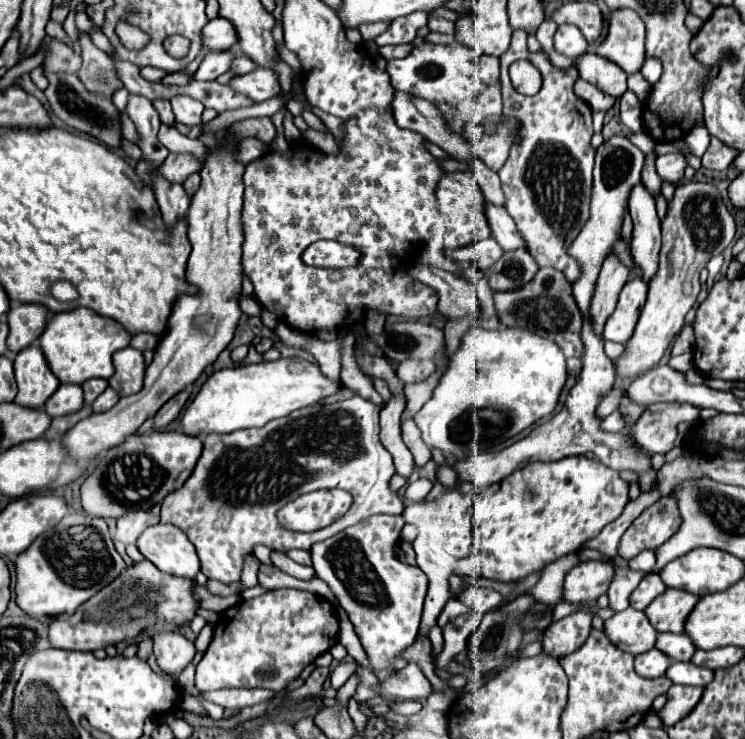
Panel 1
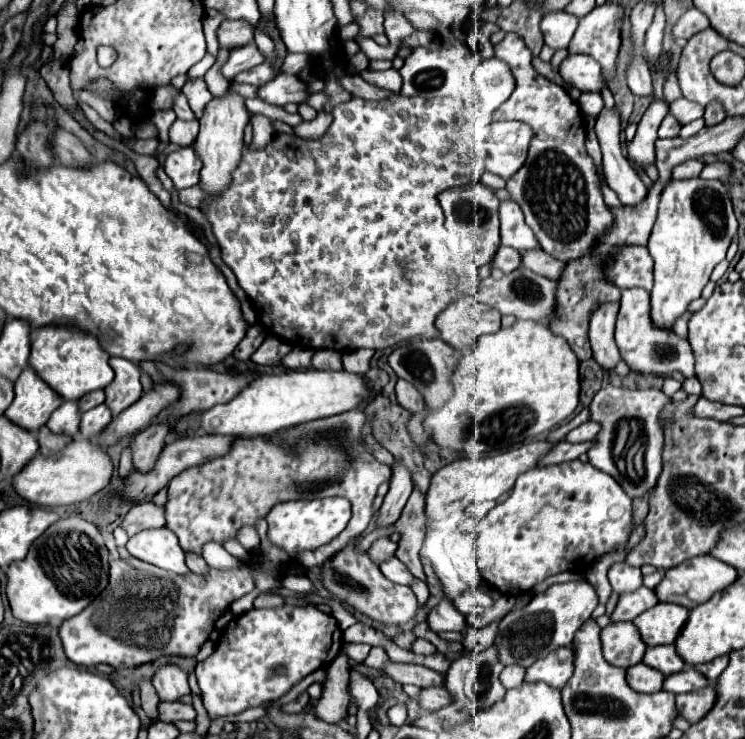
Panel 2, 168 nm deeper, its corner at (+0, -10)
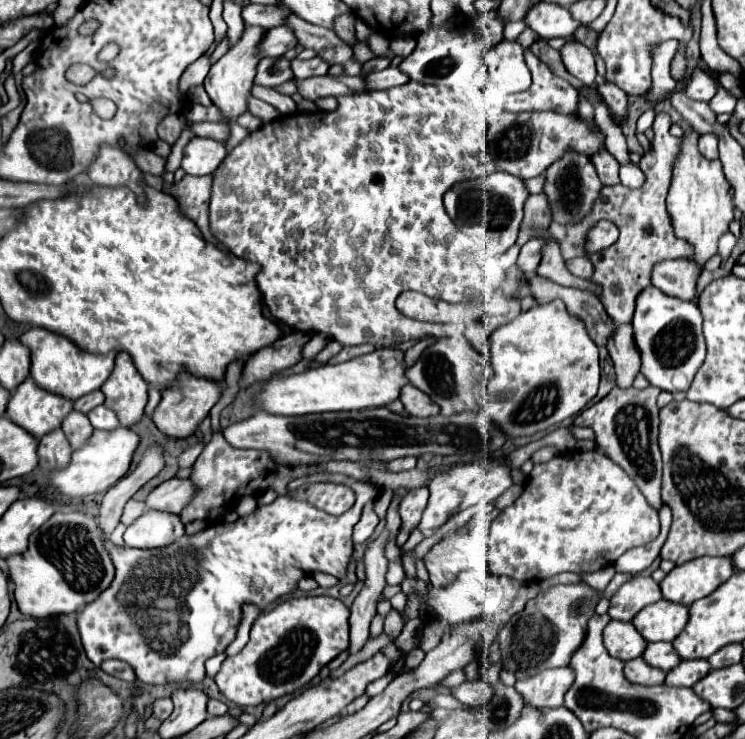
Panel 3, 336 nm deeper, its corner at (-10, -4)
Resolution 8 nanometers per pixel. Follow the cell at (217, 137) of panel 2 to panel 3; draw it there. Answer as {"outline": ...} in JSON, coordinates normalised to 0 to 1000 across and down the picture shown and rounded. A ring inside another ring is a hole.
{"outline":[[[329,35],[329,43],[323,54],[307,65],[307,70],[283,89],[278,106],[275,106],[275,122],[283,133],[283,138],[294,146],[299,157],[299,168],[310,171],[318,165],[323,154],[332,152],[332,135],[337,133],[337,119],[342,108],[342,89],[348,87],[348,78],[342,78],[342,62],[348,60],[348,51],[353,51],[356,41],[348,41],[345,35]]]}

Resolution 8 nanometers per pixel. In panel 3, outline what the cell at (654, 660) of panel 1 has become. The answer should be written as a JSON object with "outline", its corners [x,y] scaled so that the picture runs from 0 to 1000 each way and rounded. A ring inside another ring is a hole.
{"outline":[[[852,890],[852,893],[844,893],[839,899],[839,917],[852,923],[852,926],[879,928],[879,926],[893,923],[893,909],[882,907],[877,901],[868,901],[868,896],[863,890]]]}

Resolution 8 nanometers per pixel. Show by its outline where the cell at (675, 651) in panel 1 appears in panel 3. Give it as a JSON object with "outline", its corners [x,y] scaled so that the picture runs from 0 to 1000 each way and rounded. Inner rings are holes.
{"outline":[[[877,869],[877,871],[871,871],[868,880],[863,882],[863,890],[866,890],[874,901],[887,904],[887,907],[893,907],[893,909],[898,909],[898,907],[903,907],[906,901],[914,899],[911,885],[906,882],[903,871],[898,871],[898,869]]]}

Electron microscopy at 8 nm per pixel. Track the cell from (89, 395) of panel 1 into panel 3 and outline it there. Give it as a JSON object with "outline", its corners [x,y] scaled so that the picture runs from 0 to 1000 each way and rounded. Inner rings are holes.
{"outline":[[[128,528],[128,530],[122,530],[122,533],[114,533],[114,536],[109,536],[106,541],[101,541],[101,555],[106,555],[106,558],[111,558],[111,560],[117,560],[119,555],[125,555],[128,549],[133,549],[133,547],[138,547],[141,544],[141,533],[136,530],[136,528]]]}

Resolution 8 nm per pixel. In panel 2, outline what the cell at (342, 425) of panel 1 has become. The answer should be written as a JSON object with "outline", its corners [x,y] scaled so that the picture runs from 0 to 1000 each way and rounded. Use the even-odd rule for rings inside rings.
{"outline":[[[471,555],[415,574],[401,574],[358,593],[318,595],[307,614],[283,622],[281,628],[251,633],[243,644],[235,644],[227,652],[227,677],[221,682],[224,714],[240,728],[246,744],[270,750],[275,733],[291,731],[297,736],[305,728],[315,728],[323,712],[340,712],[342,704],[353,701],[372,679],[460,671],[472,685],[466,714],[442,736],[401,750],[401,763],[409,769],[434,763],[493,714],[503,696],[498,682],[506,660],[525,644],[525,633],[506,625],[490,606],[485,587],[487,574],[490,560],[485,555]]]}

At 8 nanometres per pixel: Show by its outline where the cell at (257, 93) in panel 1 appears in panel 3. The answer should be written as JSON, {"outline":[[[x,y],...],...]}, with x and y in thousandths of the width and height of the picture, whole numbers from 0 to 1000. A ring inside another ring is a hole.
{"outline":[[[420,103],[409,108],[396,108],[399,124],[412,135],[428,135],[439,130],[460,130],[460,127],[482,127],[490,124],[490,106],[471,103]]]}

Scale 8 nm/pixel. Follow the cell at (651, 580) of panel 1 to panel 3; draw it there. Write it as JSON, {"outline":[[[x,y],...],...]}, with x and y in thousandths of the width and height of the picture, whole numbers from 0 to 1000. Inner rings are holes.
{"outline":[[[874,779],[847,782],[820,809],[817,834],[823,839],[850,839],[852,831],[858,831],[858,825],[863,825],[866,820],[871,820],[887,809],[890,809],[887,796]]]}

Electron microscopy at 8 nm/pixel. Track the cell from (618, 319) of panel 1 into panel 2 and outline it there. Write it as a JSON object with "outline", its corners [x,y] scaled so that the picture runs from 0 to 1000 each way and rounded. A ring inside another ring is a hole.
{"outline":[[[860,390],[836,392],[834,417],[831,417],[831,428],[828,428],[826,460],[831,468],[834,484],[855,506],[901,512],[903,503],[914,503],[919,512],[933,509],[933,501],[930,501],[933,482],[930,482],[930,471],[928,471],[925,460],[914,457],[903,447],[898,447],[898,463],[890,463],[893,449],[887,449],[885,444],[877,444],[877,433],[871,433],[871,395],[868,392],[860,392]]]}

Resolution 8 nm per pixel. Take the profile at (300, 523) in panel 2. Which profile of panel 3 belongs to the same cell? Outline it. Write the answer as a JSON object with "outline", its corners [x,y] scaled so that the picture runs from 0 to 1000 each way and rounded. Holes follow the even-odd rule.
{"outline":[[[420,641],[385,658],[385,668],[372,671],[364,682],[348,685],[340,696],[321,701],[313,709],[291,706],[262,725],[246,725],[240,733],[221,744],[184,744],[173,739],[146,739],[149,758],[154,763],[154,782],[149,793],[133,804],[133,809],[117,817],[103,831],[103,850],[117,890],[133,901],[138,893],[157,890],[181,907],[184,917],[197,926],[224,923],[267,923],[275,915],[275,893],[302,882],[315,863],[323,842],[323,820],[345,817],[348,823],[361,820],[374,806],[383,806],[399,796],[407,779],[420,774],[439,774],[455,785],[463,779],[466,763],[474,750],[471,717],[482,706],[482,696],[490,679],[509,671],[503,655],[477,652],[474,647],[455,647],[455,641]],[[417,652],[447,652],[468,658],[477,666],[477,682],[458,698],[444,698],[409,677],[396,677],[391,666]]]}

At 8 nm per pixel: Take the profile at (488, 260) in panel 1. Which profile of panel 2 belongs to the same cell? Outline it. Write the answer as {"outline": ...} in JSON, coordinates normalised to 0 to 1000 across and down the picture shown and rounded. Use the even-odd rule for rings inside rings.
{"outline":[[[672,333],[667,338],[667,346],[662,352],[662,360],[667,360],[670,365],[675,365],[678,371],[683,371],[683,368],[689,368],[689,365],[694,365],[699,360],[699,346],[697,346],[694,338],[681,336],[681,333]]]}

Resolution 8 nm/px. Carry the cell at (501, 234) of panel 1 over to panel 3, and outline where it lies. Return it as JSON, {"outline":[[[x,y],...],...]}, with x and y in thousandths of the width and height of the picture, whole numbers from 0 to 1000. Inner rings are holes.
{"outline":[[[769,349],[769,352],[761,352],[758,360],[761,360],[761,365],[764,365],[769,373],[774,373],[774,376],[793,376],[796,360],[793,360],[793,355],[791,355],[788,349]]]}

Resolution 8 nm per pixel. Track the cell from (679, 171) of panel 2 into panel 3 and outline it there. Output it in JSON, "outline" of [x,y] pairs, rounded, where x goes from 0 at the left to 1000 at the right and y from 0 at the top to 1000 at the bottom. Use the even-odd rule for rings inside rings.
{"outline":[[[946,181],[938,187],[938,206],[941,211],[946,211],[949,217],[960,217],[962,214],[962,187],[954,181]]]}

